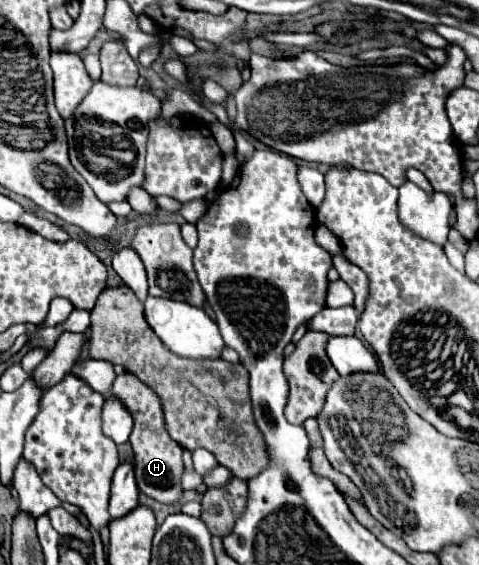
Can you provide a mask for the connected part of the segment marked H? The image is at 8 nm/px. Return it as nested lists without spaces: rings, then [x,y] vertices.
[[[122,373],[114,379],[110,395],[118,399],[134,419],[130,445],[134,449],[134,459],[136,459],[138,489],[160,503],[176,503],[182,495],[180,487],[180,475],[184,467],[182,447],[176,441],[172,441],[164,429],[164,413],[160,409],[160,399],[156,397],[156,393],[152,393],[152,389],[148,389],[148,385],[136,381],[136,377],[132,377],[130,373]]]

